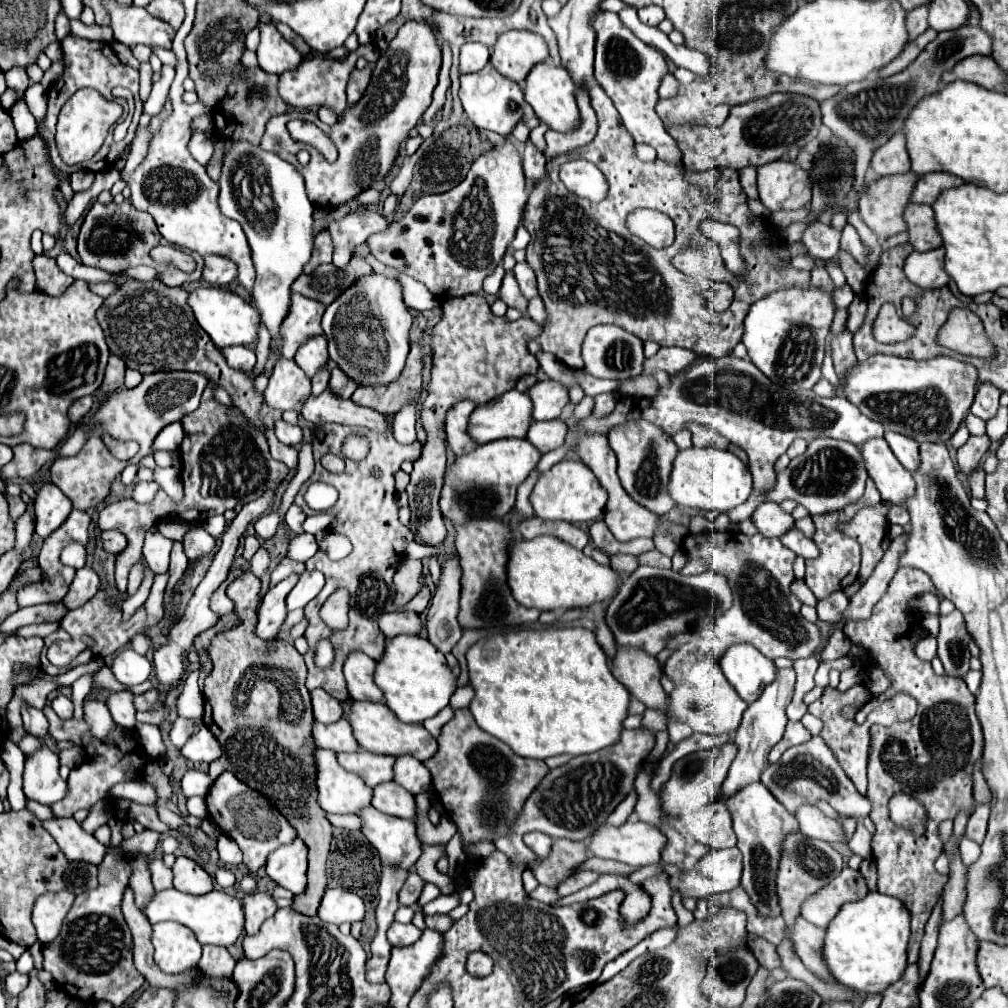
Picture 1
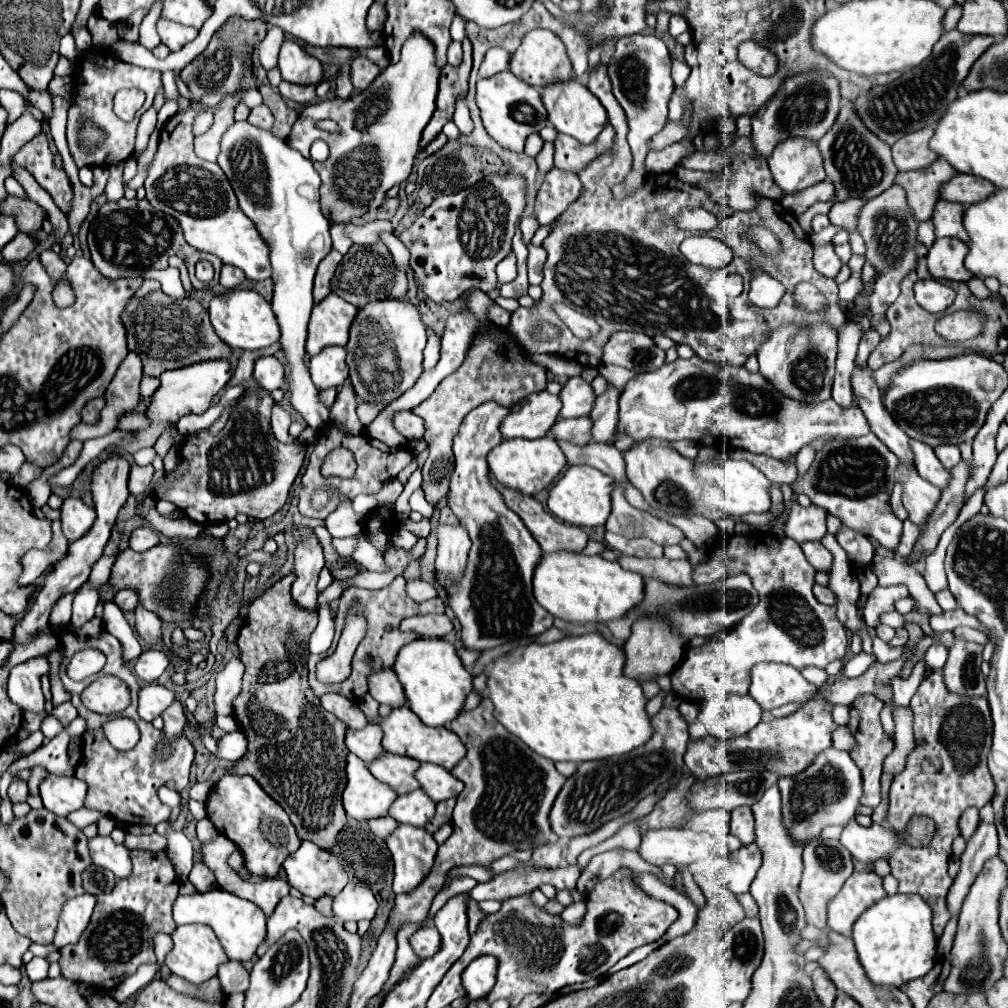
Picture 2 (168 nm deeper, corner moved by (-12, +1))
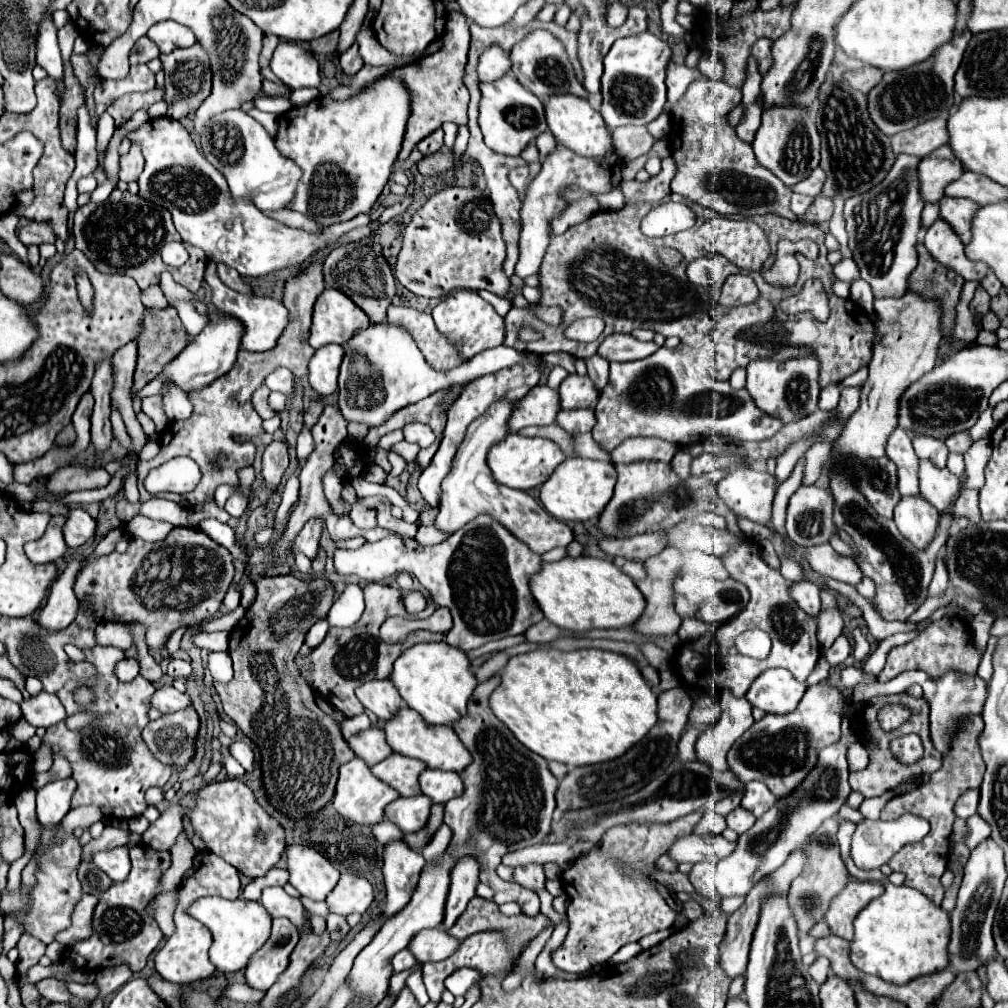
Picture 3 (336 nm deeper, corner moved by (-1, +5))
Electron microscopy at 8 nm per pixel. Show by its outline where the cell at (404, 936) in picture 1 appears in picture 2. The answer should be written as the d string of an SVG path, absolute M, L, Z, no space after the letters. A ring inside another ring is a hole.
M422 925L412 937L410 937L410 945L414 949L414 953L422 959L430 957L432 953L438 951L440 947L440 935L434 929L434 925Z

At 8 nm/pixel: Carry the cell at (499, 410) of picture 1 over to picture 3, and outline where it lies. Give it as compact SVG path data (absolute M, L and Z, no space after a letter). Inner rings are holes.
M535 385L523 401L515 407L509 429L515 433L529 425L549 425L555 423L557 413L561 411L559 393L549 385Z

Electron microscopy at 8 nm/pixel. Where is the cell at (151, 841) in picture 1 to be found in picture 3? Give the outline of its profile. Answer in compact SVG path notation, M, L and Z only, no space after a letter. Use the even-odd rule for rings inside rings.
M105 827L101 837L97 839L91 839L85 847L83 847L83 853L81 853L81 861L91 861L95 853L99 851L109 851L109 849L115 849L119 845L127 845L127 835L129 831L123 831L123 829L115 829L115 827Z

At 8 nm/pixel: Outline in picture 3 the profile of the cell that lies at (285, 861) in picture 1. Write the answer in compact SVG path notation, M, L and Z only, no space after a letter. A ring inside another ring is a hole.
M309 845L287 847L287 869L289 883L311 901L325 901L339 881L339 871Z

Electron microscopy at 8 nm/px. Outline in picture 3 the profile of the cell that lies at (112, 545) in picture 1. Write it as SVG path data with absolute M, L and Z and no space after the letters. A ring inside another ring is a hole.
M145 515L133 517L133 521L129 521L129 525L127 525L129 535L131 537L141 537L143 541L163 541L171 533L171 529L173 529L171 523L153 521Z

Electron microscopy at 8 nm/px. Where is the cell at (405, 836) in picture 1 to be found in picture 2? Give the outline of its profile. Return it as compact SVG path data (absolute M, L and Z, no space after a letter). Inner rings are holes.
M400 823L386 839L394 861L394 893L412 891L432 869L438 843L424 827Z

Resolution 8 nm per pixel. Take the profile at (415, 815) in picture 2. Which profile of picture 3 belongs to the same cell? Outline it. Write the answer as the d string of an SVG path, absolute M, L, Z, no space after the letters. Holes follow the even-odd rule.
M425 795L399 797L391 805L387 805L385 817L393 821L403 833L417 833L427 825L431 805L433 801L429 801L429 797Z

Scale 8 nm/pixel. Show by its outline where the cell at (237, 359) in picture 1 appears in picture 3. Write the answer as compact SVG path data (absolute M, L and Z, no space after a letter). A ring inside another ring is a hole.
M275 369L267 379L265 379L265 385L271 389L271 391L279 391L283 395L293 395L293 389L295 389L295 381L293 381L293 373L289 369Z

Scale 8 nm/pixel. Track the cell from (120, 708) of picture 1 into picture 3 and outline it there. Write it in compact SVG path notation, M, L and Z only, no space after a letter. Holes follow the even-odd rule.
M161 687L151 697L151 707L157 707L161 713L175 713L191 707L193 701L187 693L179 693L175 687Z

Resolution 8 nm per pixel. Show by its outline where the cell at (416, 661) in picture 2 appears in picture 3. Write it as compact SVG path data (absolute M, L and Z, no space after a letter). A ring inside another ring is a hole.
M445 641L419 643L403 651L403 655L395 661L391 681L399 689L403 701L421 713L421 717L431 725L453 725L459 721L467 713L467 701L479 685L471 671L469 657Z

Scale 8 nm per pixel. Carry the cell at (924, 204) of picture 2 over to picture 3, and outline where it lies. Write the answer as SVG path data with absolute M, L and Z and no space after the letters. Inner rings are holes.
M943 145L929 153L929 157L923 157L919 163L919 181L921 181L921 195L925 201L939 201L945 197L945 187L961 177L965 167L957 157L953 157L953 151L949 145Z

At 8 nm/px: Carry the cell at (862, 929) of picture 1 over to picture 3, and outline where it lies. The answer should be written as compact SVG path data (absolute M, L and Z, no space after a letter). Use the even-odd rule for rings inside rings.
M843 819L841 827L839 827L839 847L843 861L850 875L858 880L877 880L885 889L885 893L877 899L873 899L855 919L855 937L851 941L851 961L857 969L869 973L869 975L877 975L881 979L885 979L887 983L895 983L895 985L905 985L921 975L931 975L937 971L943 971L949 965L949 939L951 939L951 919L949 913L943 911L939 905L935 905L931 899L927 899L923 893L919 893L917 889L911 887L895 887L891 885L888 877L879 869L865 871L856 867L850 854L851 835L855 831L855 823Z

